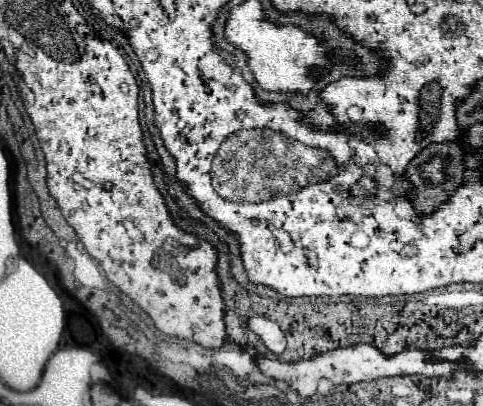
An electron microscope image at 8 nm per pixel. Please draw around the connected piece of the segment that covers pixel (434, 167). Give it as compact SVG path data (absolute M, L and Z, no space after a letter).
M435 158L435 160L431 160L429 164L421 166L421 174L423 174L423 178L431 178L433 182L441 182L441 178L443 178L441 168L443 168L441 162Z

